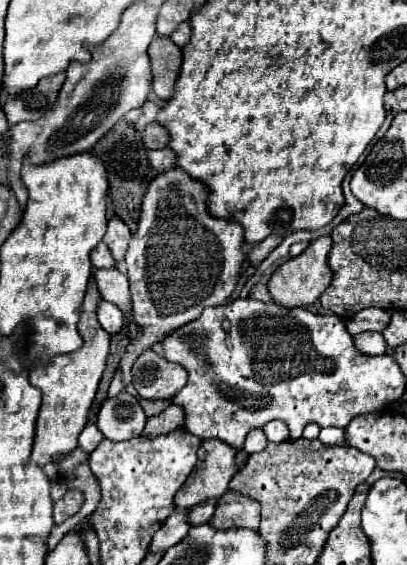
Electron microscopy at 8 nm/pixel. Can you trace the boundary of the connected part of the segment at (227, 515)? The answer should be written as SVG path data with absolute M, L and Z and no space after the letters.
M227 491L217 501L215 515L211 517L211 525L215 529L233 529L233 527L247 527L247 529L259 529L259 511L261 505L255 499L247 499L247 495Z

